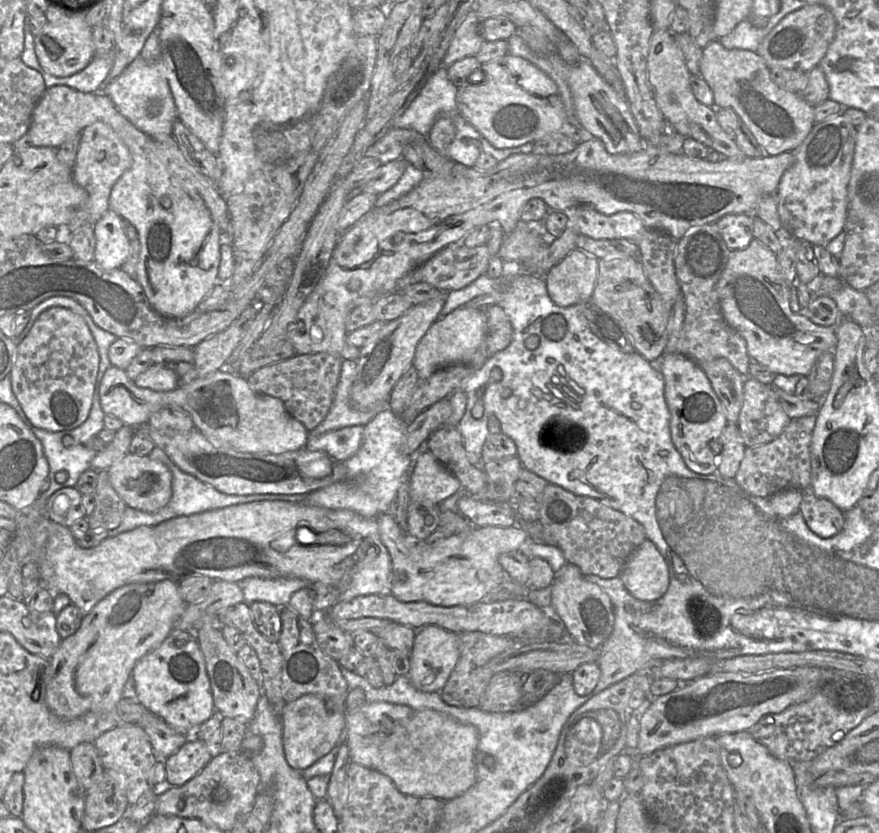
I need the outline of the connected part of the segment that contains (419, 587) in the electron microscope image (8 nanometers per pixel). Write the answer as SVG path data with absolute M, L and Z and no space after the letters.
M390 513L376 518L380 540L391 558L391 595L402 602L427 602L452 607L482 601L502 587L506 576L499 557L519 549L528 539L520 525L512 527L473 527L440 542L427 544L402 530Z

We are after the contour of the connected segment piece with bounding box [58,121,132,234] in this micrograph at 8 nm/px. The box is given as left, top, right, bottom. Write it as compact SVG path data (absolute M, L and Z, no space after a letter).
M96 121L86 126L80 133L80 146L72 167L74 182L87 192L86 201L77 207L66 227L59 227L64 234L85 225L94 225L108 212L112 187L131 166L131 154L115 131L107 124Z

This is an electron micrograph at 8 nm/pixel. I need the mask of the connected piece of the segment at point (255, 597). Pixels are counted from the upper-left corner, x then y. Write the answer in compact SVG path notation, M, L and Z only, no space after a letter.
M246 578L238 583L244 603L267 602L277 607L287 606L293 593L309 588L310 583L300 578Z

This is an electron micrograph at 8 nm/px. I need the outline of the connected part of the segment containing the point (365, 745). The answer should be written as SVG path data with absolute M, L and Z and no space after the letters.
M366 702L346 715L346 744L353 763L388 776L404 794L451 800L476 780L476 729L448 715L387 702Z

